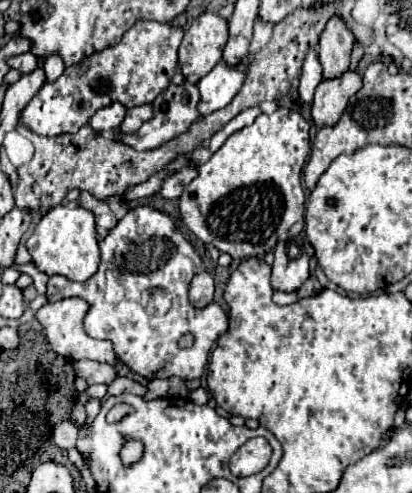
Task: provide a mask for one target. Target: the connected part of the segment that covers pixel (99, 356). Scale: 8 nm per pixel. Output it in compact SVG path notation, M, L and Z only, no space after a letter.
M65 298L59 302L49 302L37 312L37 320L43 324L47 340L59 356L65 356L67 360L95 360L95 362L107 362L107 364L117 364L117 356L113 352L113 344L109 340L97 340L91 338L83 330L83 318L89 310L89 304L83 298Z

